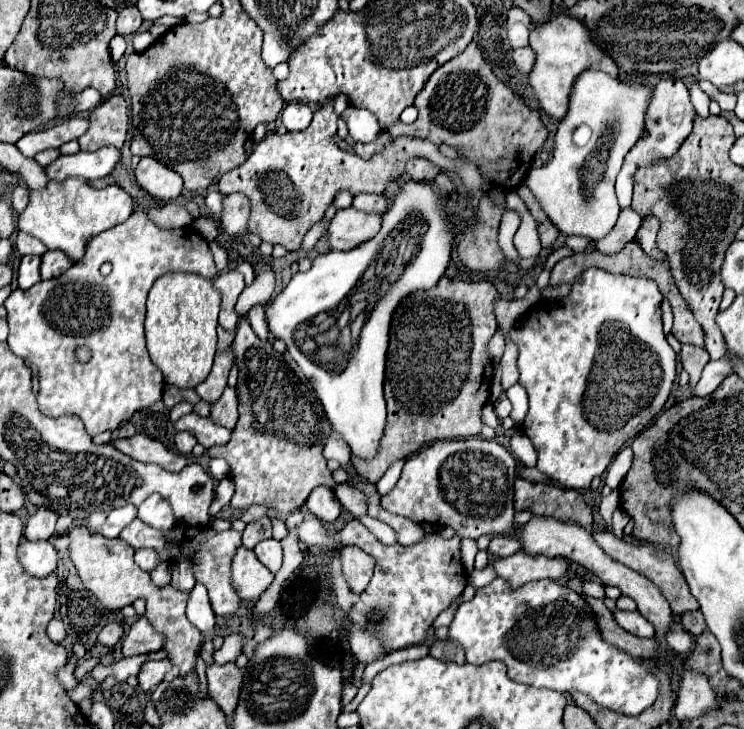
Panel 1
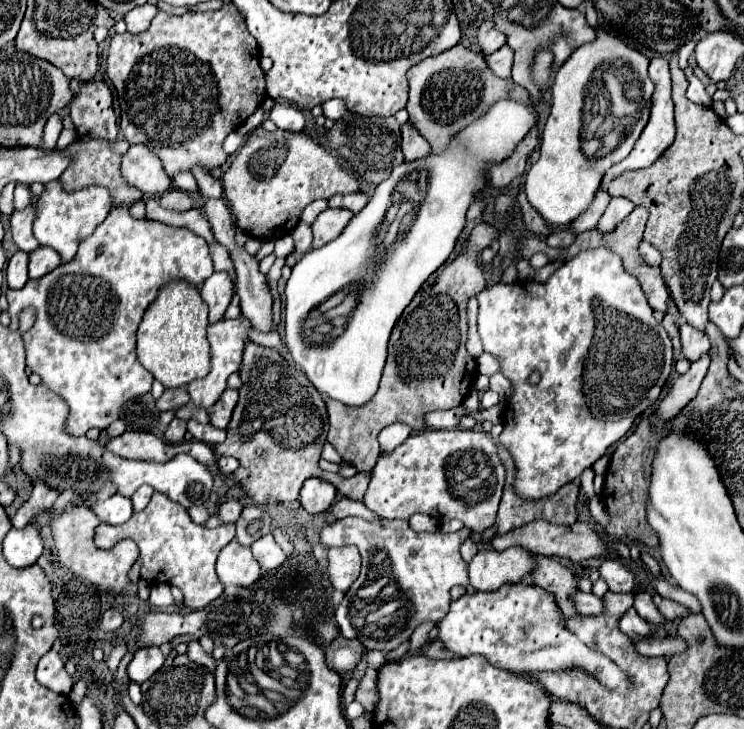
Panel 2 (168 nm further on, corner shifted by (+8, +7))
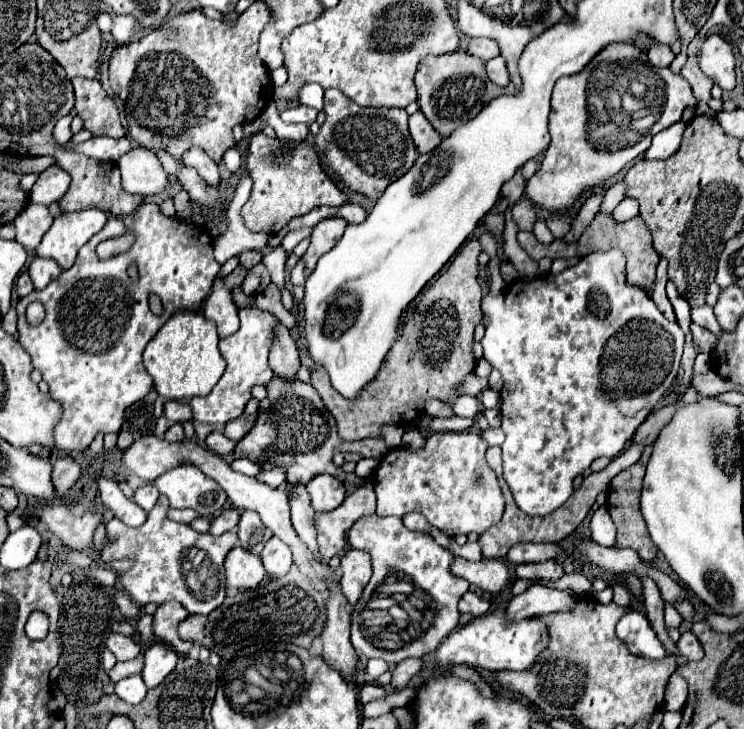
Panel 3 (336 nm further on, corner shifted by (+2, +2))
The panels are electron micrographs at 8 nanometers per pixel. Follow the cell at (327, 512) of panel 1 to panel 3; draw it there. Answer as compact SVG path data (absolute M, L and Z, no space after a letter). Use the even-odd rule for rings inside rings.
M318 476L306 484L310 494L310 504L316 512L330 512L344 502L344 484L332 476Z

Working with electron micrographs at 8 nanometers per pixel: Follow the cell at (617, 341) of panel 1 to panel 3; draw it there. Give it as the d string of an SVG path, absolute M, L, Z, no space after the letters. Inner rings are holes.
M618 248L606 250L606 252L592 252L580 262L560 274L542 274L536 280L516 280L514 284L506 286L504 292L500 294L488 294L482 298L482 312L488 320L486 324L486 334L482 338L482 348L484 348L484 358L500 370L504 378L504 388L500 392L502 396L502 408L500 408L500 418L502 418L502 430L506 434L506 440L502 444L502 458L504 458L504 480L508 482L512 496L518 504L518 508L530 516L546 516L560 508L572 494L572 482L576 476L580 476L590 464L600 458L614 458L622 452L624 444L632 440L636 428L642 424L642 420L658 406L662 396L668 392L672 386L676 372L680 368L680 358L682 358L682 346L684 346L684 334L678 324L672 324L664 318L664 314L656 308L654 300L642 292L638 286L632 286L626 282L626 258Z

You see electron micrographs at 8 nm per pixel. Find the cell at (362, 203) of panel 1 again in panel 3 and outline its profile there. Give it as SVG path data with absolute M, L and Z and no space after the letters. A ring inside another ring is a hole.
M342 204L338 208L338 214L336 216L344 218L344 220L348 220L352 224L358 224L358 222L366 220L366 210L360 204Z

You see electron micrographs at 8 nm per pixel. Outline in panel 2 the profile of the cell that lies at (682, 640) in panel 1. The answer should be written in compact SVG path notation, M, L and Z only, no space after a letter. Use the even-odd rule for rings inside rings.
M638 589L634 593L634 609L638 611L640 617L644 617L646 621L650 621L654 625L664 625L666 623L666 619L660 615L656 605L652 603L652 595L646 589Z

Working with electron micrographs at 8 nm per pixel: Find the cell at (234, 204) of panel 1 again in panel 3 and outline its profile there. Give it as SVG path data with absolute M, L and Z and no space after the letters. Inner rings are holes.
M192 148L190 152L184 154L182 162L190 168L194 168L202 180L210 186L218 186L220 184L220 170L218 170L218 164L200 148Z

